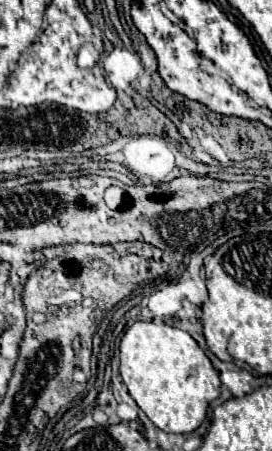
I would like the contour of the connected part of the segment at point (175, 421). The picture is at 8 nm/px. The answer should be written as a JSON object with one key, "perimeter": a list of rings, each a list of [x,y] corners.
{"perimeter":[[[135,322],[121,340],[119,360],[119,372],[131,398],[163,432],[189,434],[197,430],[209,404],[221,394],[219,372],[207,354],[187,332],[165,322]]]}

